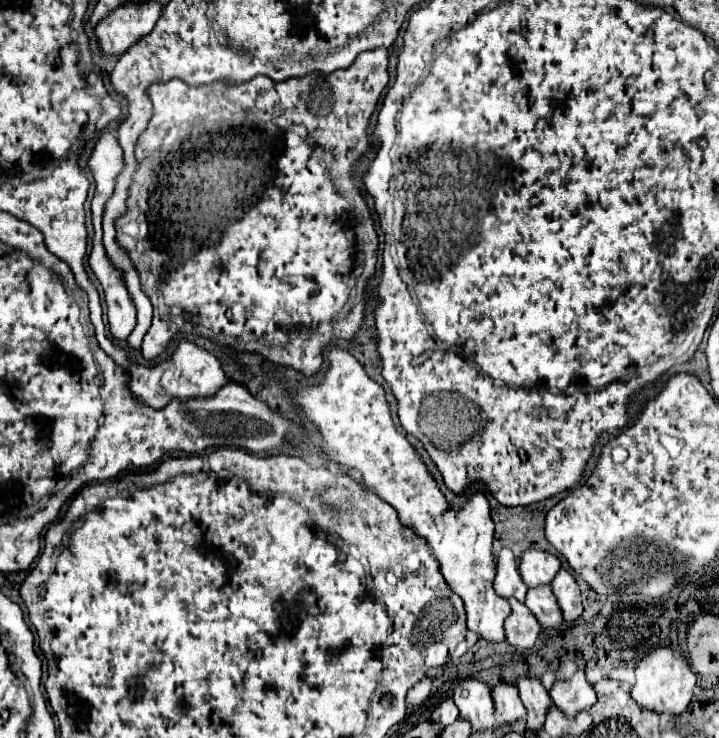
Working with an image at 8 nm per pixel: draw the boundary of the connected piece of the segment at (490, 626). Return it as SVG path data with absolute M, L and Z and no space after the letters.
M332 347L328 351L328 359L330 365L322 383L288 385L288 381L282 379L280 387L284 397L294 405L300 419L306 419L316 427L320 453L326 461L358 475L364 487L398 511L404 525L416 529L416 533L428 541L434 557L440 561L444 579L466 605L468 629L488 641L502 641L510 605L492 589L496 563L492 555L494 523L488 499L484 493L474 493L468 501L454 507L446 497L442 497L442 491L424 465L420 453L394 425L384 387L366 375L364 367L352 353Z

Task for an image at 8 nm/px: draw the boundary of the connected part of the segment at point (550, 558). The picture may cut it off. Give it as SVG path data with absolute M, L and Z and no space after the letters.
M528 549L520 557L520 575L528 587L546 585L560 569L560 559L548 551Z

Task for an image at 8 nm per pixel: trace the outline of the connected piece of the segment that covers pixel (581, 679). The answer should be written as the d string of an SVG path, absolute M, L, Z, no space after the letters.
M578 669L570 679L558 679L550 689L550 697L554 705L568 717L574 717L582 709L588 711L596 703L596 691L586 681L582 669Z

